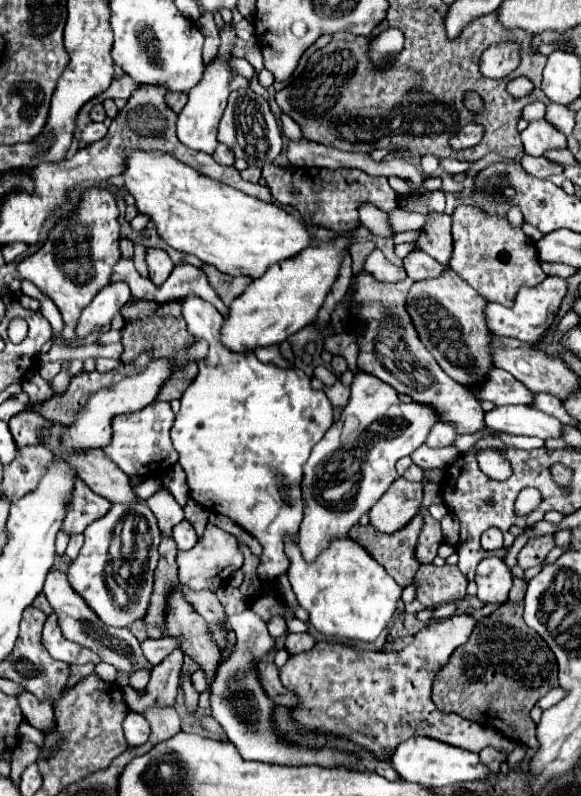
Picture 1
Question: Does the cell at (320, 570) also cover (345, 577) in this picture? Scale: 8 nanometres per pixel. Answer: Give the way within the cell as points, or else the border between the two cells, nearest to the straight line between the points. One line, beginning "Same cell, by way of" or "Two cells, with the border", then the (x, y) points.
Same cell, by way of (333, 582)

